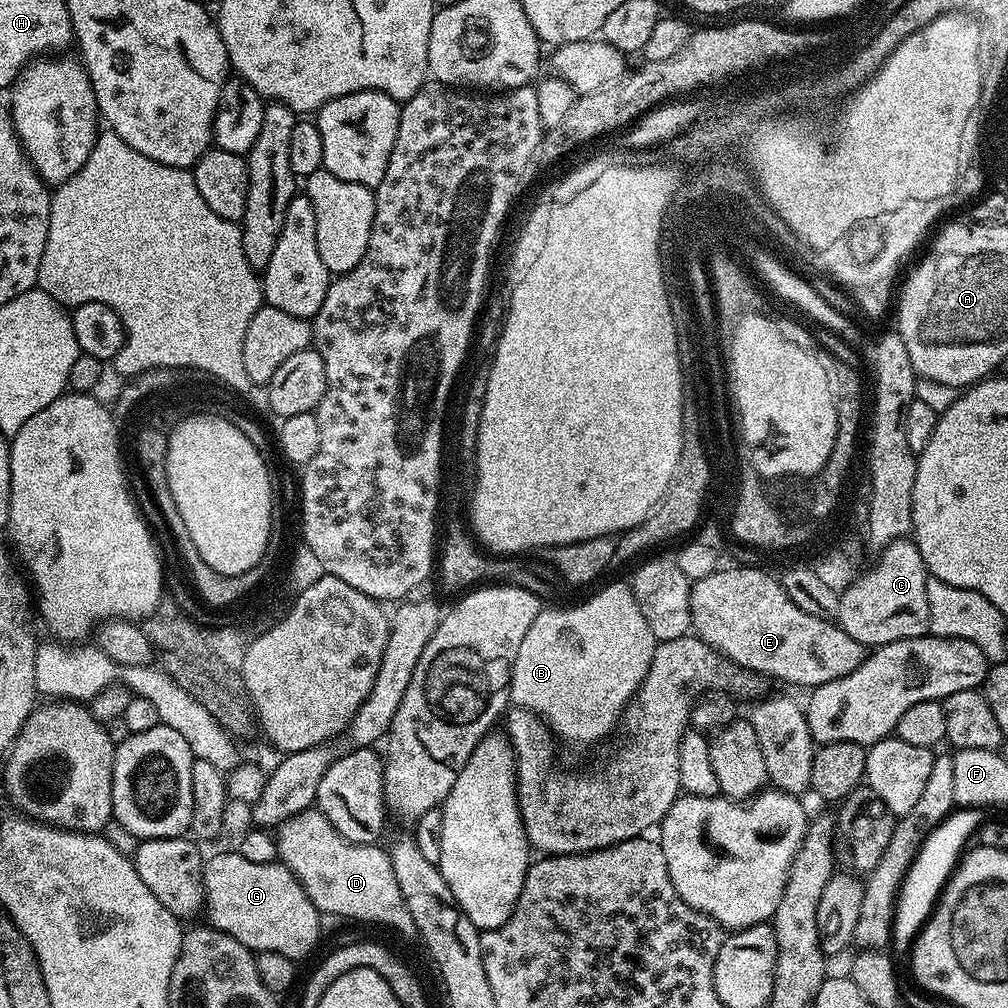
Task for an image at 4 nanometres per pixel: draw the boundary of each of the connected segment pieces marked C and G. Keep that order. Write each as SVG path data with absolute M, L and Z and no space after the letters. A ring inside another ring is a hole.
M915 539L895 540L892 544L887 544L877 556L880 557L877 558L876 565L865 576L857 575L852 584L840 593L840 628L850 634L850 638L865 646L879 646L929 635L930 602L926 602L926 582L930 577Z
M239 851L208 856L204 866L204 907L207 923L230 934L253 953L273 952L300 962L320 940L321 913L302 890L298 878L282 863L246 862Z

